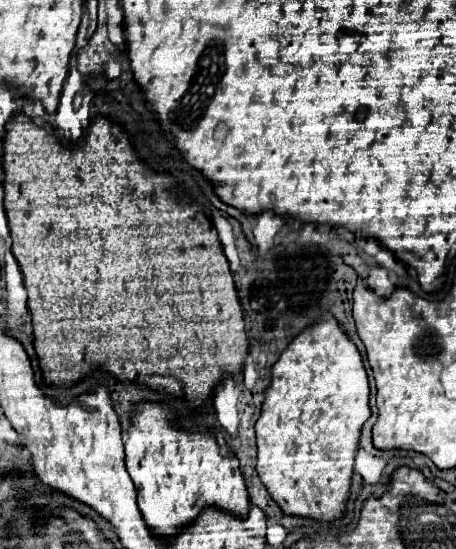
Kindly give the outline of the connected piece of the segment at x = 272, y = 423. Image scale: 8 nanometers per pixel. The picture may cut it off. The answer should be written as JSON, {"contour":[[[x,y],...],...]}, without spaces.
{"contour":[[[325,313],[325,317],[321,317],[321,321],[317,321],[317,325],[309,325],[309,329],[305,329],[305,333],[297,335],[287,349],[279,355],[279,359],[275,361],[275,365],[271,367],[271,383],[265,389],[265,399],[261,405],[261,415],[255,423],[255,433],[257,433],[257,473],[263,481],[263,485],[269,489],[271,497],[281,505],[283,513],[289,515],[303,515],[303,517],[311,517],[315,521],[331,521],[337,519],[343,511],[345,511],[345,501],[349,497],[349,483],[351,483],[351,475],[353,475],[353,459],[355,459],[355,451],[359,447],[359,433],[361,433],[361,425],[369,419],[371,409],[369,409],[369,383],[367,383],[367,373],[361,361],[361,355],[355,347],[355,343],[349,339],[349,335],[343,331],[343,327],[339,325],[339,321],[333,317],[333,313]]]}

